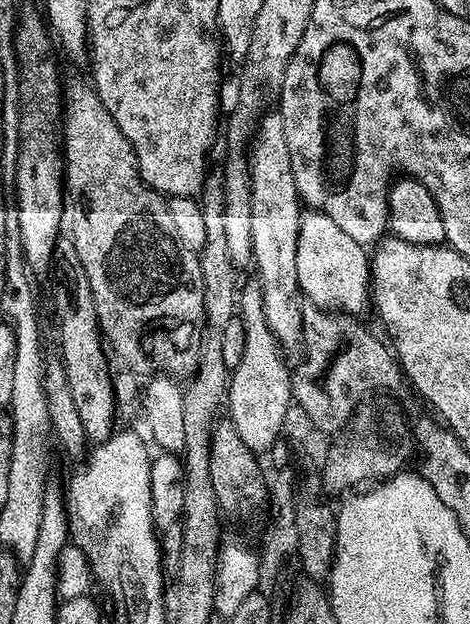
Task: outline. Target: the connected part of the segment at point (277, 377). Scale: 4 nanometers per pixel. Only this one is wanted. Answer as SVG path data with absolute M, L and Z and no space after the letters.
M252 283L239 290L238 316L245 328L245 347L242 359L228 378L226 413L242 443L246 443L252 453L264 455L274 441L282 437L284 420L288 412L294 409L292 375L290 365L284 362L285 350L274 331L270 331L270 323L266 323L266 307L262 307L259 284Z

